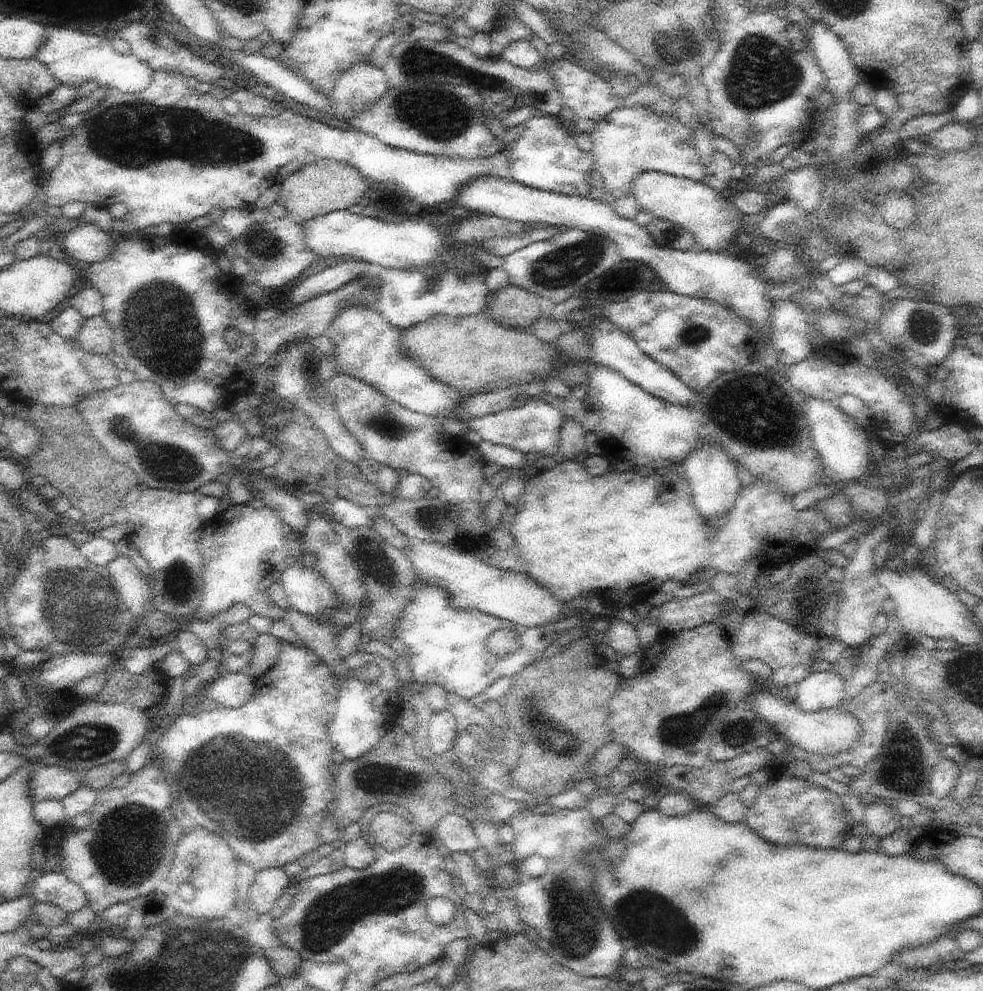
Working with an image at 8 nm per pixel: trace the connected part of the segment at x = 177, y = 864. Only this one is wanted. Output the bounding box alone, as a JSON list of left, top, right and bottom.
[168,826,237,920]

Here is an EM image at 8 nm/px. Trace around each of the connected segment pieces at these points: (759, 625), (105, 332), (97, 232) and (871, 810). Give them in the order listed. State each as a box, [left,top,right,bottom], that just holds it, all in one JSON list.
[[732,610,818,691],[77,315,114,355],[57,223,118,265],[863,802,901,840]]

